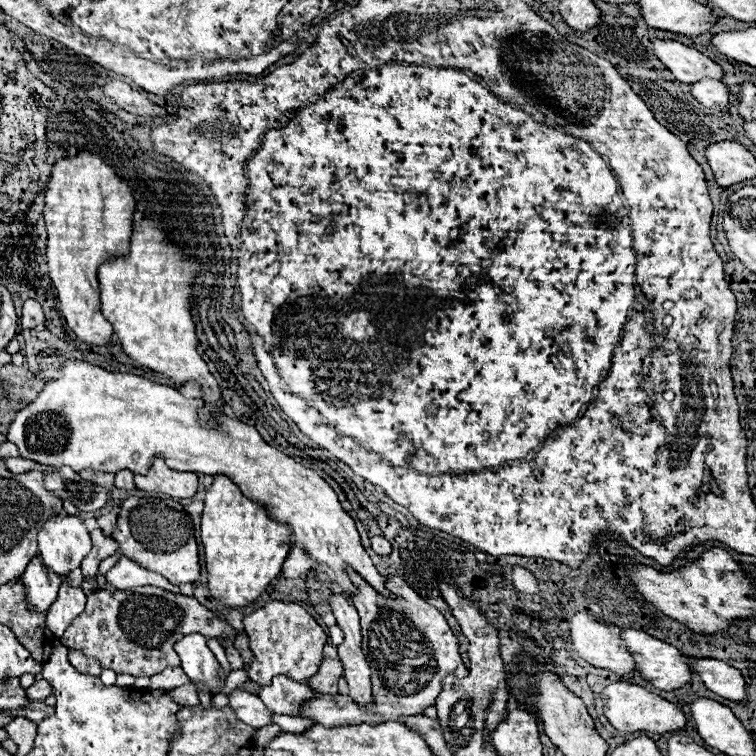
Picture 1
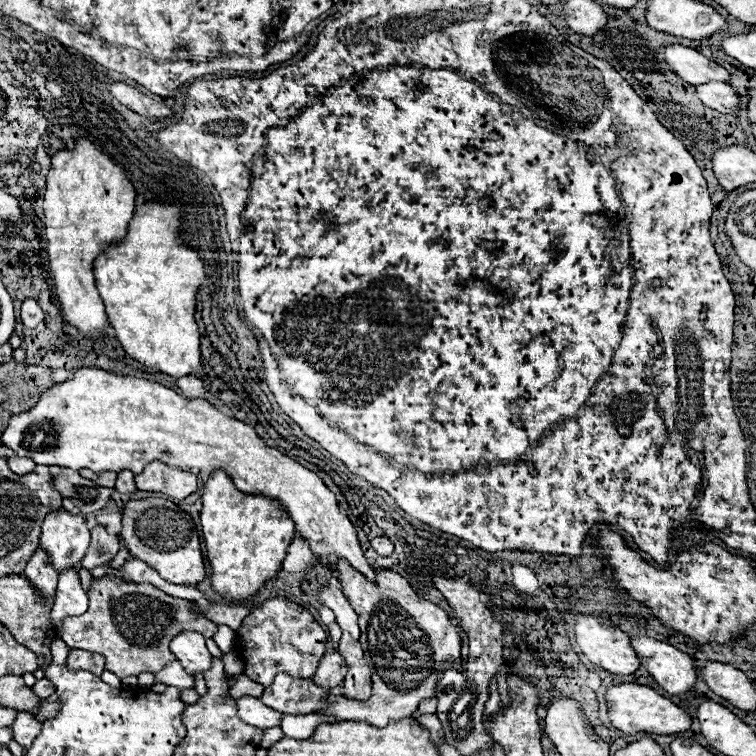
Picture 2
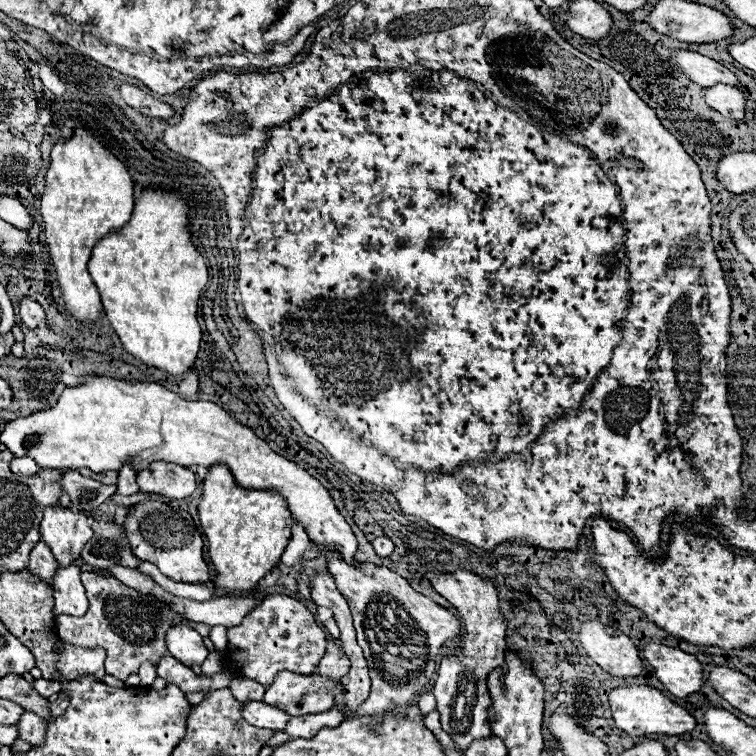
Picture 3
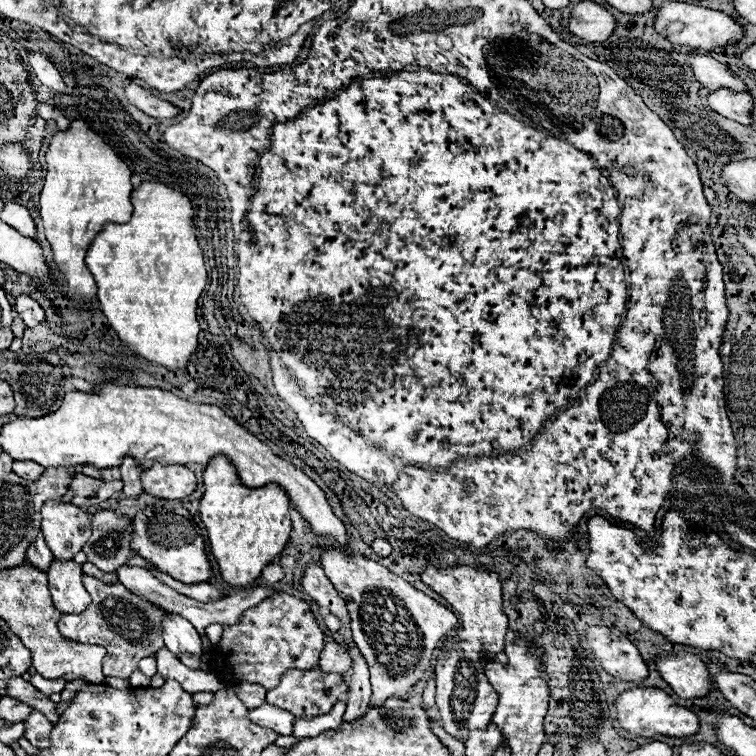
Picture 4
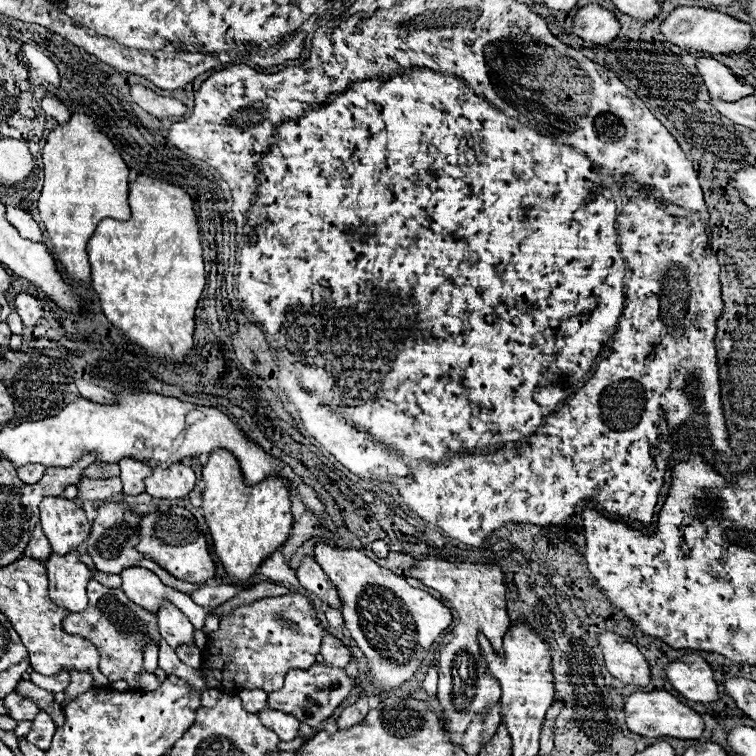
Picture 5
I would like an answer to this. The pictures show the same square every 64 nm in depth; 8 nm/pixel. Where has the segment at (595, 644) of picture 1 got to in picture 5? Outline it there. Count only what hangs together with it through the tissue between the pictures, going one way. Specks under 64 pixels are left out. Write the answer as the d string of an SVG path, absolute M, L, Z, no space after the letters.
M614 632L596 634L596 642L602 650L604 666L612 676L634 686L646 686L650 682L650 666L634 644Z

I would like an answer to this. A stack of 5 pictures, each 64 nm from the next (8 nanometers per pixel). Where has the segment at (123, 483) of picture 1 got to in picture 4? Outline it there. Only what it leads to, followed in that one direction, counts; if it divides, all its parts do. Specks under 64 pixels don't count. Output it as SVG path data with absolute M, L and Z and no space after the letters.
M124 458L122 466L120 466L120 472L122 472L122 482L124 482L122 494L124 496L138 496L138 494L142 494L142 486L140 486L142 468L136 464L136 460L134 458Z

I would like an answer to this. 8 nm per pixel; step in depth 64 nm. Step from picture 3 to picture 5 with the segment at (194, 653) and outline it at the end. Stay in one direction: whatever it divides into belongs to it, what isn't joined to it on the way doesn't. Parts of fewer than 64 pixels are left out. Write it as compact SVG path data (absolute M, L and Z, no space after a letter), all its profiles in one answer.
M164 602L164 606L158 610L158 626L162 638L176 650L180 646L196 646L194 642L194 626L176 610L172 604Z

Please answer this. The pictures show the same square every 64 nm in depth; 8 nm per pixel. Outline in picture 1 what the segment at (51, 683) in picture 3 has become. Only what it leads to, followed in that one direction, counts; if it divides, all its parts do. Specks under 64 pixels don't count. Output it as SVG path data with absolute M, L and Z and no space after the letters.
M44 680L34 682L30 688L26 688L26 698L32 702L42 702L50 694L52 694L52 686L48 686L48 682L44 682Z

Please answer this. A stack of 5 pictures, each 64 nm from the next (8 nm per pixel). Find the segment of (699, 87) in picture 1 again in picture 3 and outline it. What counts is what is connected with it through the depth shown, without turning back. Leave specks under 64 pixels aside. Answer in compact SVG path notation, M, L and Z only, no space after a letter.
M714 84L710 88L704 88L704 100L712 110L718 110L726 118L744 120L746 96L738 88L726 84Z

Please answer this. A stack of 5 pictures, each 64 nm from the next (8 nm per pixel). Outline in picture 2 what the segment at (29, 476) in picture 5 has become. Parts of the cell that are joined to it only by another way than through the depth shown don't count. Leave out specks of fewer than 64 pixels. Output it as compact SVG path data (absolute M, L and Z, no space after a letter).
M20 456L10 458L10 460L8 460L8 466L10 466L10 470L16 472L16 474L28 474L28 472L32 472L32 470L36 468L36 464L34 464L30 458L20 458Z

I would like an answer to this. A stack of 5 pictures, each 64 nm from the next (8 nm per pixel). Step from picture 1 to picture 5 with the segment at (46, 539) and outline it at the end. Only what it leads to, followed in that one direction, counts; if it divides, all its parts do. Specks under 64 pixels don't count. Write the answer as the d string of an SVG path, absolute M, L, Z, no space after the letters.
M62 496L44 498L40 504L40 524L52 550L60 556L82 546L90 534L86 512Z

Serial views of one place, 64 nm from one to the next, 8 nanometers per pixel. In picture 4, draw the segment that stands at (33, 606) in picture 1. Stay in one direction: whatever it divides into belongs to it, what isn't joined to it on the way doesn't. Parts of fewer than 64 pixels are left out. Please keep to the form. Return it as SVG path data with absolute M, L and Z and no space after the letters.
M38 534L36 542L28 548L26 558L28 558L28 562L30 562L34 568L38 568L40 572L48 572L50 564L54 562L54 558L52 558L52 552L48 550L48 546L46 546L42 534Z

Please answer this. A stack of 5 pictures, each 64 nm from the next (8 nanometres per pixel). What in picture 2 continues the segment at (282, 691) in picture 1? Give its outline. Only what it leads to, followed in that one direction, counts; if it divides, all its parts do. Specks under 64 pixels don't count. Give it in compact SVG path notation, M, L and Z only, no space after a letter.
M278 674L260 698L280 714L312 714L324 706L328 694L330 692L320 690L320 686L312 686L310 678L298 680L288 674Z

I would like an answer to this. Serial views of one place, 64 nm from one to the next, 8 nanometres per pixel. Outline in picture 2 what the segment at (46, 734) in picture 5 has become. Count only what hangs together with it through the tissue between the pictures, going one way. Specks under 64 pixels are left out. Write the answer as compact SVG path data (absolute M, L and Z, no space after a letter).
M18 712L16 714L16 722L10 726L12 734L14 734L14 740L24 746L24 748L30 748L36 734L40 732L40 722L30 714L30 712Z

